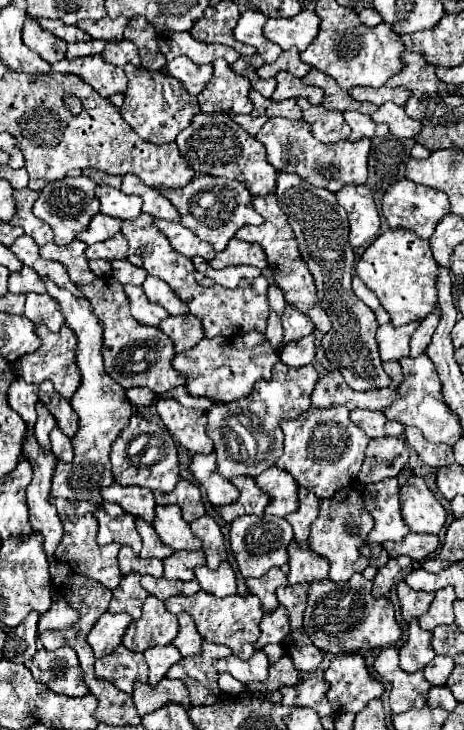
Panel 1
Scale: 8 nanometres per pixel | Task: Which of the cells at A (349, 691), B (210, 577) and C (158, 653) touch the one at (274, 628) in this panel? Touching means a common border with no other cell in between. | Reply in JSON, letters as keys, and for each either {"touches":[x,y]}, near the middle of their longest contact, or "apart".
{"A":"apart","B":"apart","C":"apart"}

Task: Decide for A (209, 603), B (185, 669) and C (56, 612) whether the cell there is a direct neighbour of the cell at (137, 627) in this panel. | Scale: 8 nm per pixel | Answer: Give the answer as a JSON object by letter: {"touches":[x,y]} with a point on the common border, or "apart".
{"A":{"touches":[168,609]},"B":"apart","C":"apart"}

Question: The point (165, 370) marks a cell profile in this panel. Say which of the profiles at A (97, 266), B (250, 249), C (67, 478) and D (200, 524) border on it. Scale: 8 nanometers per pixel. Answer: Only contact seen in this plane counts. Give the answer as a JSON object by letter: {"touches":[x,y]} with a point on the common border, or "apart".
{"A":{"touches":[103,276]},"B":"apart","C":{"touches":[102,345]},"D":"apart"}

